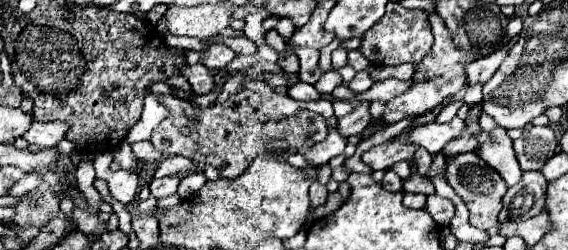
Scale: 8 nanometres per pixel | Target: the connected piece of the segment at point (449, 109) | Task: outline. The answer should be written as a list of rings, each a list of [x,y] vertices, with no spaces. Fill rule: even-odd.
[[[463,100],[451,102],[447,107],[442,109],[442,111],[435,118],[435,121],[444,123],[452,120],[456,116],[457,111],[463,104]]]

